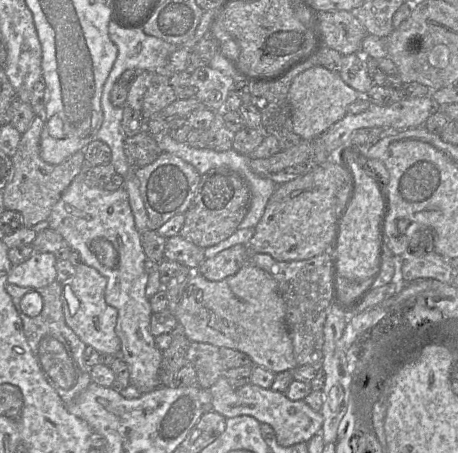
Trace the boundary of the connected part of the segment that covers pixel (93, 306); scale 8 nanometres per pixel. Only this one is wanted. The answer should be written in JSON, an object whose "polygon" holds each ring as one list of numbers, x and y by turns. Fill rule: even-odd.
{"polygon":[[81,262,75,273,61,282,61,301,66,324,86,345,100,354,120,354,121,341,116,334,117,310,105,301,107,279,95,268]]}

